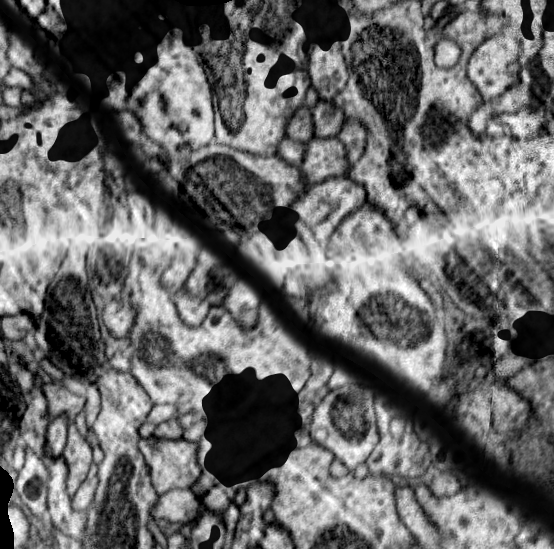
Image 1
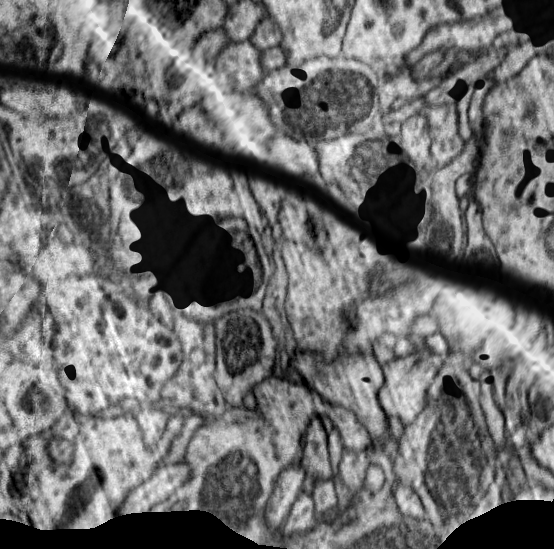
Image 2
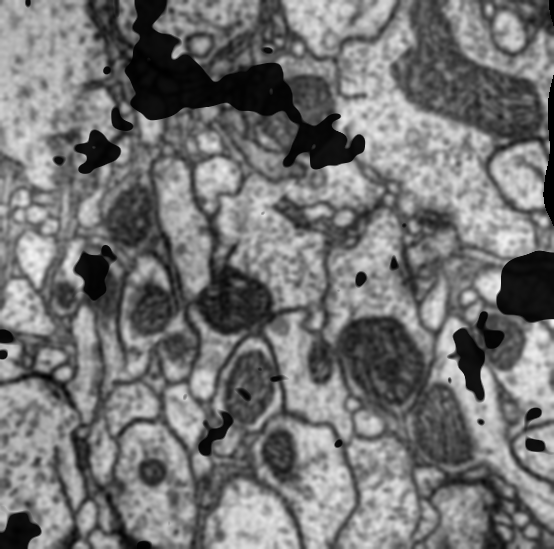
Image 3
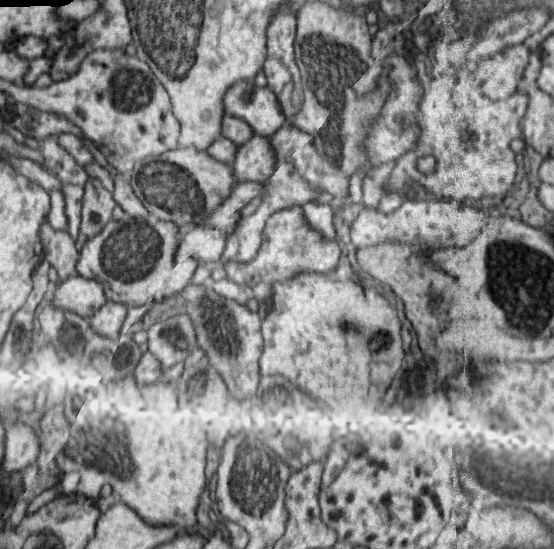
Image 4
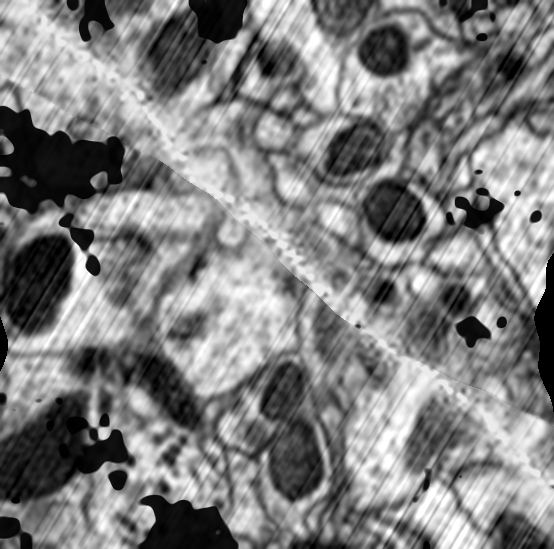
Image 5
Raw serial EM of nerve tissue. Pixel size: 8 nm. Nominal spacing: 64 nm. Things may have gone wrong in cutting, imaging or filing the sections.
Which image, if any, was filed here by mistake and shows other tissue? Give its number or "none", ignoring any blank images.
3

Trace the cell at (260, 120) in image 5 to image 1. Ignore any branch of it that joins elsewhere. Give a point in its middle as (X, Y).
(327, 158)

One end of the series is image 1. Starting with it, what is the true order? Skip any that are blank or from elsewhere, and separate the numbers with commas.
1, 2, 4, 5

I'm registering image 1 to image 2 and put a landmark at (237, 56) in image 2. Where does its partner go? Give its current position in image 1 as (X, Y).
(318, 151)

